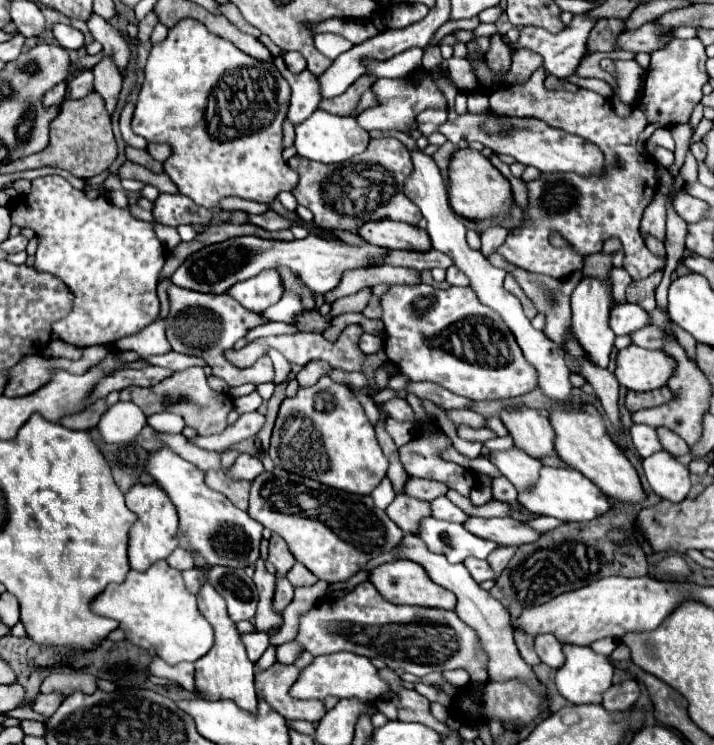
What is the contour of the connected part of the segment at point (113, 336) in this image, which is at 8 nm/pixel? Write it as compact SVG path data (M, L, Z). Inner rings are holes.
M46 176L32 180L32 190L18 198L12 206L12 224L18 228L32 228L38 236L38 250L34 268L38 272L48 272L62 280L70 294L74 296L70 316L56 320L52 330L58 332L60 340L84 348L92 344L116 344L124 336L132 336L144 326L152 324L160 312L160 302L156 296L158 274L164 266L164 244L156 238L150 222L138 220L128 208L114 206L106 196L88 198L84 192L76 190L62 176Z

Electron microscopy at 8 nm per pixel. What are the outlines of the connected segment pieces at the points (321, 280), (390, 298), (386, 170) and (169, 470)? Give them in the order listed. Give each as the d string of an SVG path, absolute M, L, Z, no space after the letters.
M240 236L240 238L230 238L220 244L212 244L194 252L190 258L184 260L184 264L172 274L170 280L182 288L222 294L234 284L254 278L266 268L288 266L292 272L300 276L300 280L304 280L304 284L314 294L322 296L340 284L340 278L344 272L356 270L356 268L368 268L386 256L388 256L386 248L378 248L370 244L350 246L350 244L344 244L342 240L306 240L304 238L304 240L280 242L280 240L262 240L254 236Z
M428 284L390 286L380 306L388 360L412 382L436 382L470 400L512 398L532 392L538 386L538 372L524 358L510 328L498 312L478 300L472 288L452 286L440 290Z
M396 138L370 140L366 152L354 156L346 164L314 164L302 156L294 156L288 166L298 172L298 184L292 190L298 204L306 206L314 214L314 222L322 228L342 228L354 232L358 224L366 220L396 220L416 226L422 214L410 202L404 192L404 180L412 172L412 160L408 148Z
M162 448L150 454L148 472L164 488L164 492L174 502L180 516L180 546L208 560L212 566L248 568L260 556L262 526L248 516L248 512L238 510L224 494L212 490L204 482L204 474L194 464L182 460L170 448Z

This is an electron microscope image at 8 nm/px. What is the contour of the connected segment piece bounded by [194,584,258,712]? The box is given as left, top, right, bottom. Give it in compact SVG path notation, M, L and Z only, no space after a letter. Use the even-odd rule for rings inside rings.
M202 584L196 598L198 598L198 610L214 628L214 646L202 660L194 664L196 666L196 688L202 688L202 692L206 692L206 696L202 696L204 700L216 700L216 698L234 700L240 708L254 712L258 706L256 690L254 690L254 664L250 664L246 656L246 648L242 644L240 632L236 630L236 624L230 620L226 612L224 598L218 594L218 590L212 584Z

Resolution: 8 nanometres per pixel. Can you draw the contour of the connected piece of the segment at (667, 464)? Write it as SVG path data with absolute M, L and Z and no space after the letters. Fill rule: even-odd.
M666 450L642 460L650 488L668 502L680 502L690 492L690 472Z

